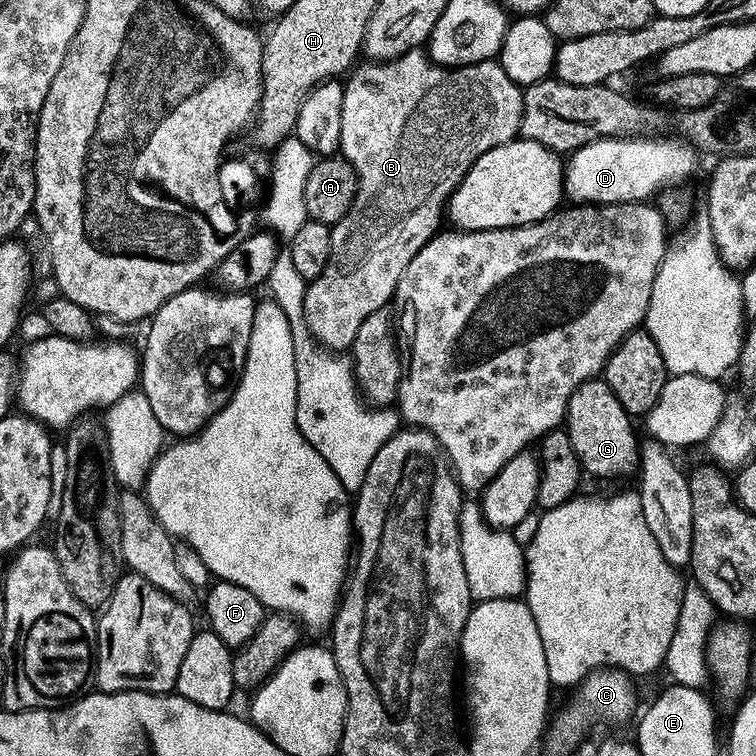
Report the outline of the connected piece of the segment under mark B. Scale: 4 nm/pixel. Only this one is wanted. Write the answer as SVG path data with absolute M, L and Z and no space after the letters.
M411 48L409 52L397 56L394 60L362 64L347 77L342 98L340 152L344 159L352 163L352 169L356 171L354 202L346 210L344 217L336 224L331 225L330 258L326 262L326 270L318 278L311 280L304 290L304 318L302 322L308 327L308 333L312 335L313 340L329 350L351 349L354 334L358 334L358 326L362 326L362 322L366 322L366 318L370 318L370 314L374 314L378 309L389 307L390 301L396 295L398 282L402 278L402 270L406 270L406 266L410 266L410 262L418 254L418 250L422 250L422 246L426 246L426 242L441 231L442 209L447 205L448 197L451 196L452 191L460 185L460 179L470 170L470 166L479 156L486 154L486 150L504 144L508 140L517 139L520 119L524 113L524 94L521 85L515 84L496 60L483 60L481 64L468 64L465 68L445 68L433 64L427 51Z

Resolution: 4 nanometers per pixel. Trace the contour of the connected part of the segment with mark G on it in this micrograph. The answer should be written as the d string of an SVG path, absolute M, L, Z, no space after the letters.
M597 378L582 382L574 390L574 394L570 394L563 427L568 433L574 454L580 460L581 469L587 475L589 472L592 476L628 476L631 472L633 475L638 468L638 437L636 438L632 424L634 424L633 417L624 411L622 402L618 402L618 398L614 398L614 390L610 390L610 386L605 380Z

